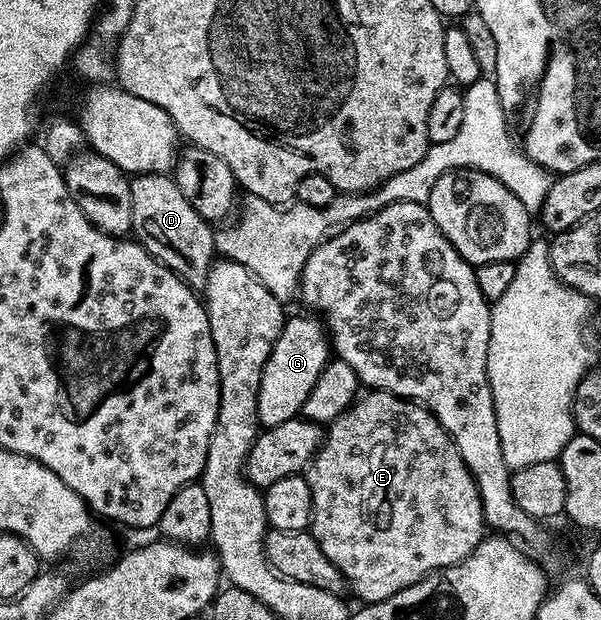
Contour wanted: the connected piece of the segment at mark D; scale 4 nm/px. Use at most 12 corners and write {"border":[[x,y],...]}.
{"border":[[173,176],[131,180],[132,233],[201,290],[215,230]]}

